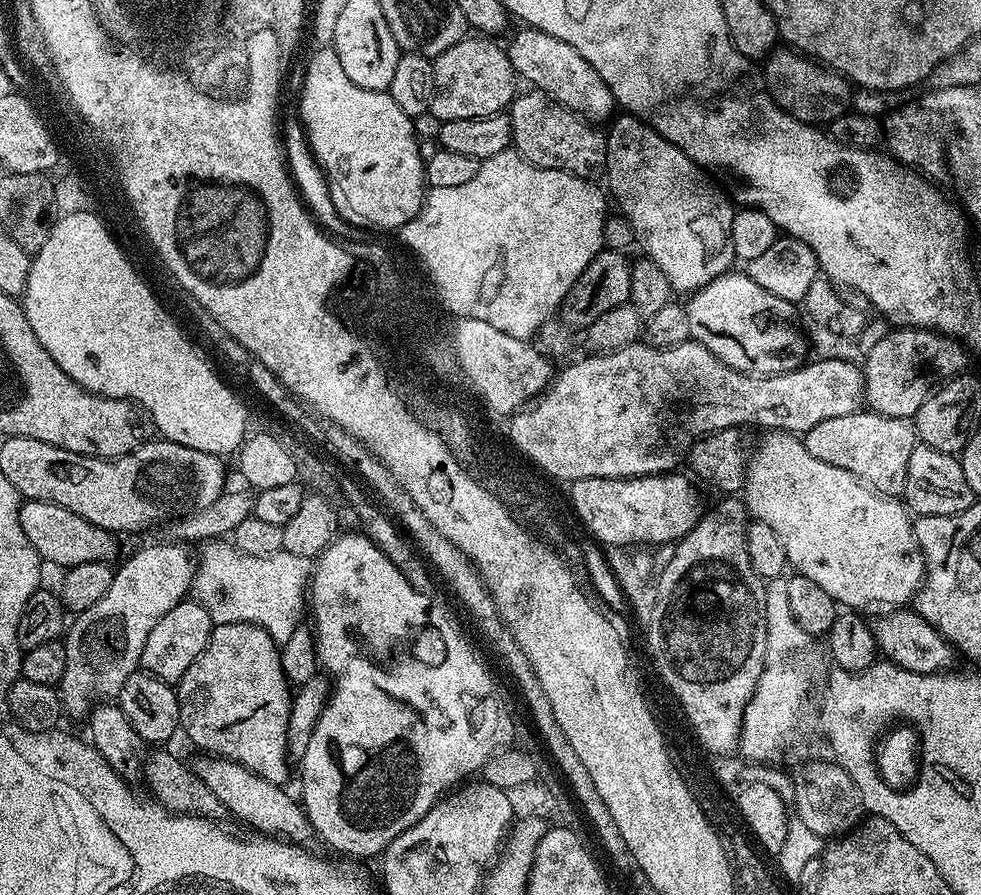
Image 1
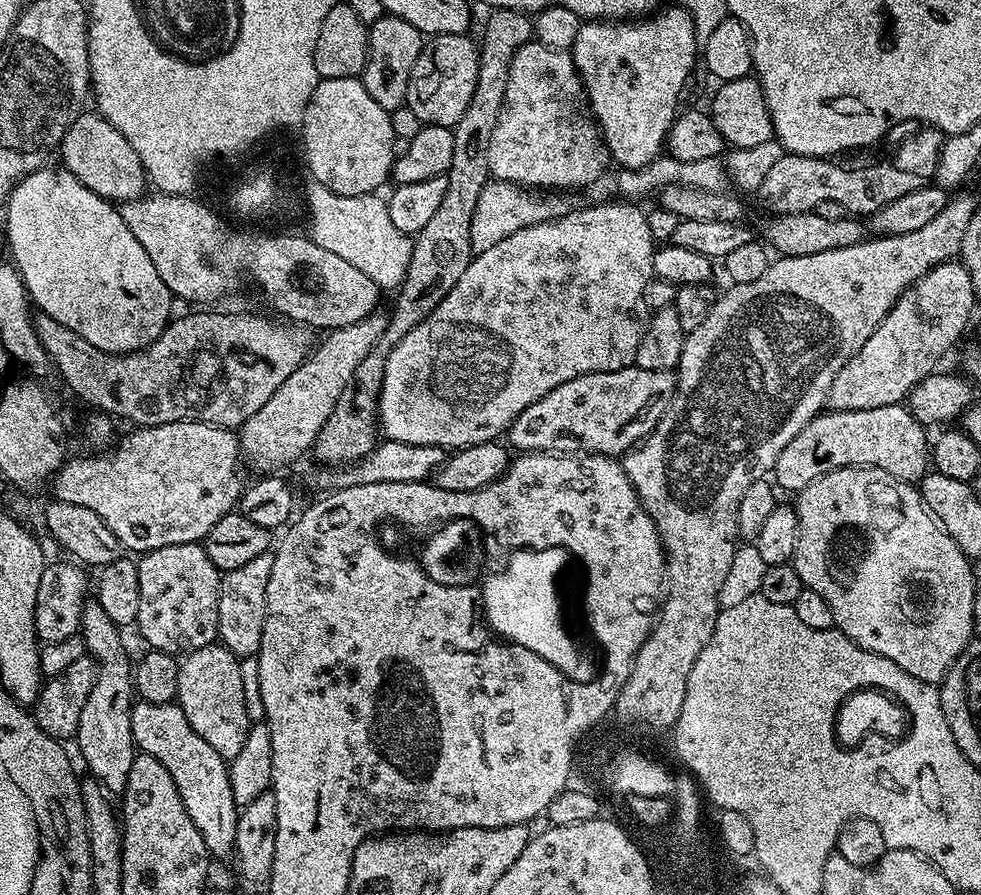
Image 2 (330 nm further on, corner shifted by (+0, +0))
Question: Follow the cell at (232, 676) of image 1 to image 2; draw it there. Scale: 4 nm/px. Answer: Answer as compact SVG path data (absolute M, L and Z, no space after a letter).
M217 642L187 653L179 661L179 665L176 700L190 726L194 726L197 734L206 738L206 742L210 742L210 746L214 746L220 756L237 756L242 750L242 742L246 742L250 727L240 660L229 648Z

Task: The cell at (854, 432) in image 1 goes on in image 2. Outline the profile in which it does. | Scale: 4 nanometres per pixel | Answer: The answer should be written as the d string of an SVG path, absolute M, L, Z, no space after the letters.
M903 403L874 410L825 410L782 446L774 469L775 487L798 494L811 480L839 468L877 468L916 484L930 468L930 436L924 432L925 425L919 424Z

